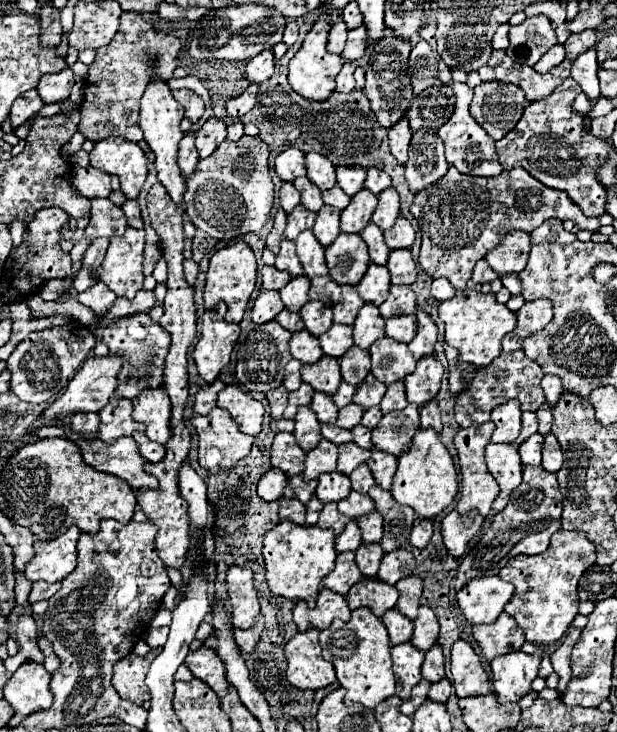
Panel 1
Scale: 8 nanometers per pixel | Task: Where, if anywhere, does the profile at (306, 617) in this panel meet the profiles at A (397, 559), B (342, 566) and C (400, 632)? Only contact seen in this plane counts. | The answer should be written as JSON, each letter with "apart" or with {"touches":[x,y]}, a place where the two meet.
{"A":"apart","B":{"touches":[333,591]},"C":"apart"}

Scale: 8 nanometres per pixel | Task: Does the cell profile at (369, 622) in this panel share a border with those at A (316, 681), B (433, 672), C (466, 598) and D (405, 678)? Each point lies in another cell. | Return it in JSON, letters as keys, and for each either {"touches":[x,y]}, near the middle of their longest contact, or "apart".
{"A":{"touches":[324,658]},"B":"apart","C":"apart","D":{"touches":[393,671]}}

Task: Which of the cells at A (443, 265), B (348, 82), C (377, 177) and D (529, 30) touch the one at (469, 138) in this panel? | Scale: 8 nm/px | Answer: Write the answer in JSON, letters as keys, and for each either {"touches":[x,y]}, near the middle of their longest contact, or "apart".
{"A":{"touches":[474,175]},"B":"apart","C":"apart","D":"apart"}

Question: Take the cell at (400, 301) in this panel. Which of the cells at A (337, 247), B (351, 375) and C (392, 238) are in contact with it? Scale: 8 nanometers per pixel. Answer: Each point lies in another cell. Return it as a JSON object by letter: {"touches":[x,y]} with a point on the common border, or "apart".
{"A":"apart","B":"apart","C":"apart"}

